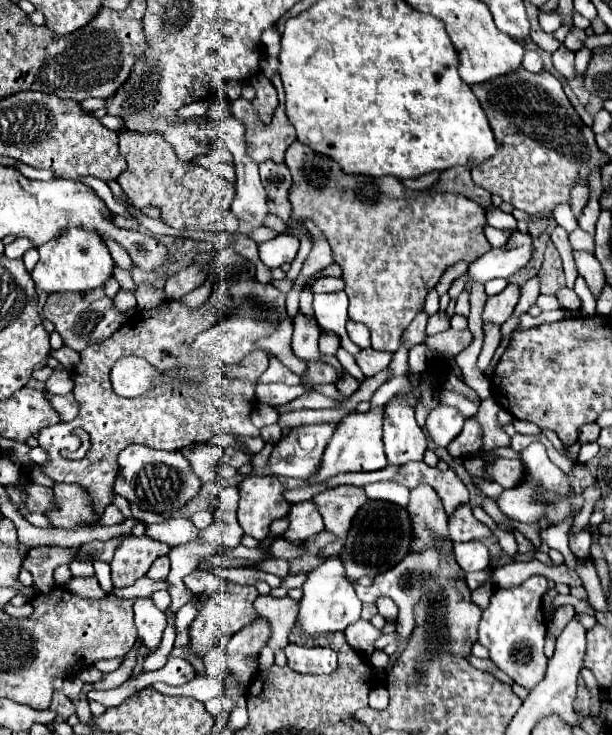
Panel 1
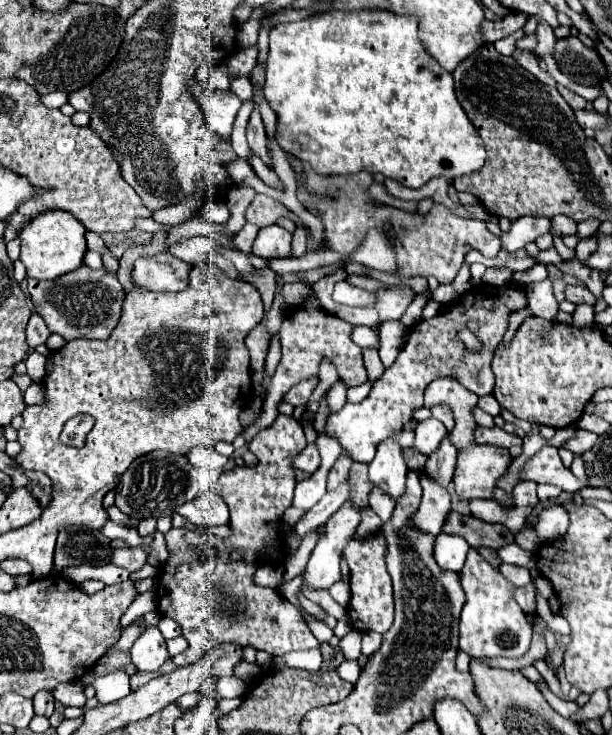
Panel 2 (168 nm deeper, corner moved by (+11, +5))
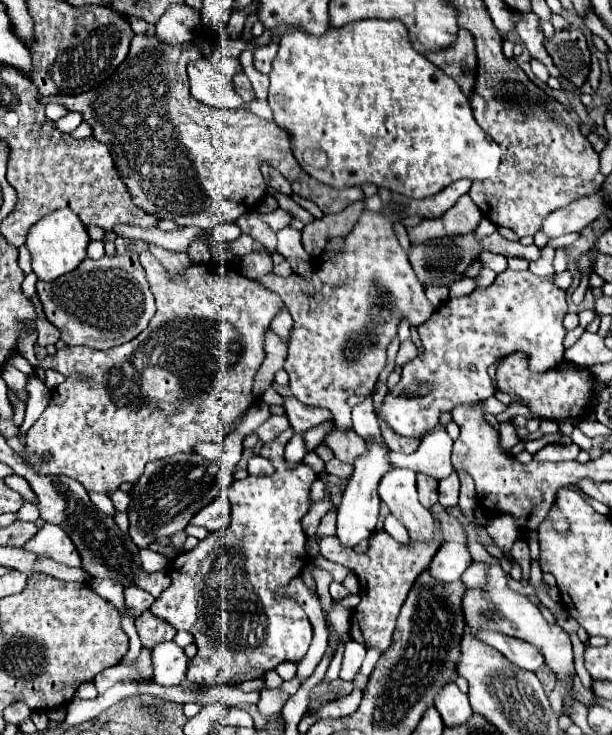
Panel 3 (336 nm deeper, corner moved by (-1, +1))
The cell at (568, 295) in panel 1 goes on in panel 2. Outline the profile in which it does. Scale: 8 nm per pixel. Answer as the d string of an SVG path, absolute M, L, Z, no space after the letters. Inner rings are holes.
M566 285L564 295L566 295L566 301L570 301L570 303L574 303L574 305L580 305L580 303L590 303L590 305L594 305L592 293L590 293L586 287L582 287L582 285L578 285L578 287Z

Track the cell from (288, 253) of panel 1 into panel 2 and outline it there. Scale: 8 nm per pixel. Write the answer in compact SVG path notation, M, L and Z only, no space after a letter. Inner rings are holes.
M270 225L258 231L258 237L252 247L252 255L264 257L264 259L278 259L278 257L288 257L290 255L290 241L292 235L278 227Z

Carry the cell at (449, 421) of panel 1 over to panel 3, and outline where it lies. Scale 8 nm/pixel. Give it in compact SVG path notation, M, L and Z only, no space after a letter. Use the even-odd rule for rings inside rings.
M438 429L422 437L418 451L410 455L390 453L390 461L394 467L404 467L414 473L424 473L440 481L454 471L450 463L450 453L452 453L452 439L444 429Z

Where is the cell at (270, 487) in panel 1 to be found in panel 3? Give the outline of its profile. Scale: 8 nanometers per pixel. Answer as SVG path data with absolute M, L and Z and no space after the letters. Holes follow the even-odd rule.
M292 429L280 433L272 443L262 447L262 455L276 463L276 473L270 477L248 475L242 481L234 481L224 491L232 503L232 521L224 531L210 533L192 551L184 551L174 557L168 565L172 585L152 603L152 615L168 621L178 631L188 631L194 637L198 653L188 661L186 679L194 685L220 687L232 683L244 683L262 677L266 671L276 669L284 661L300 663L312 641L312 625L304 609L292 599L274 599L274 591L298 577L306 565L306 533L302 531L300 519L310 507L310 485L316 473L300 463L288 471L284 461L284 447L292 437Z

